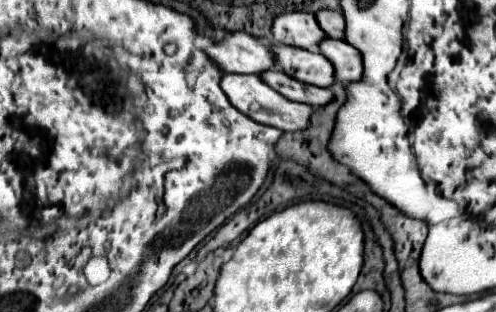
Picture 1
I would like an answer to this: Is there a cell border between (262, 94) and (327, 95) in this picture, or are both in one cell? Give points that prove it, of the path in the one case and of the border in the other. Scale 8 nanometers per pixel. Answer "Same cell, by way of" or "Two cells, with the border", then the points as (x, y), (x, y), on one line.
Two cells, with the border (261, 75), (261, 78), (271, 88), (280, 92), (285, 98), (309, 104), (314, 109)

